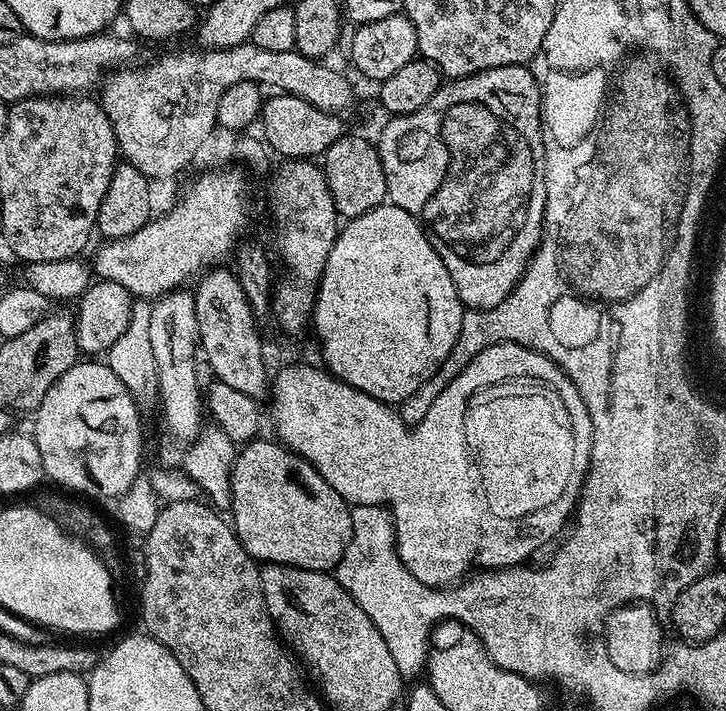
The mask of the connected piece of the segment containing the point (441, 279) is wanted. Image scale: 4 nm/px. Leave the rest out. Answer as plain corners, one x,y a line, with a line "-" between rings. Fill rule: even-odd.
385,202
379,208
347,221
339,229
334,246
330,250
330,258
326,258
324,273
316,290
316,307
312,309
311,323
314,328
316,324
316,336
320,339
320,352
324,355
322,364
327,371
331,372
336,379
370,394
383,404
399,406
406,398
410,398
410,394
414,394
418,390
418,386
422,386
422,382
429,380
442,366
442,362
450,354
454,342
458,342
458,334
462,330
462,318
465,311
464,305
458,298
458,290
454,286
442,258
438,258
434,246
428,240
428,235
424,233
423,226
413,216
406,214
406,210
402,210
397,204

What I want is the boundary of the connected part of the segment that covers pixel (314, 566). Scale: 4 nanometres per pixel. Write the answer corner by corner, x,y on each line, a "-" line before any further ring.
275,438
260,439
245,443
232,466
230,523
236,537
257,562
331,573
350,542
352,508
306,458

